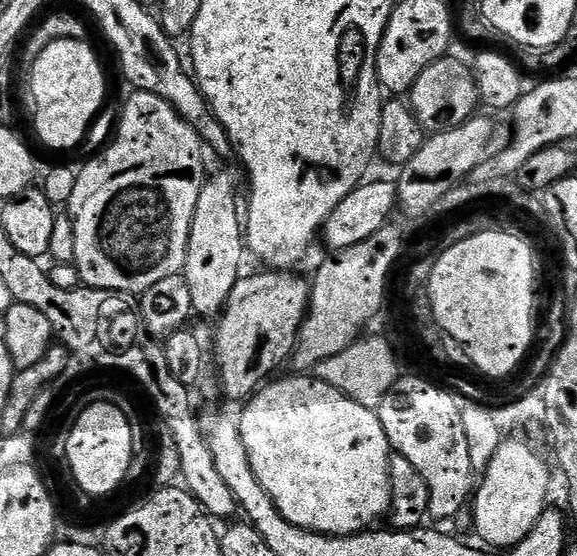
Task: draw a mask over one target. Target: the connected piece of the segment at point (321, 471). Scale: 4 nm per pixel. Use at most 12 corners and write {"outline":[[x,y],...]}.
{"outline":[[317,376],[236,417],[288,519],[346,537],[391,512],[377,412]]}

